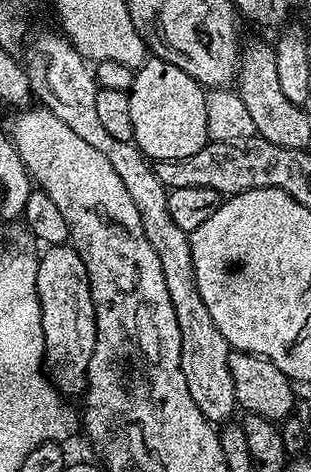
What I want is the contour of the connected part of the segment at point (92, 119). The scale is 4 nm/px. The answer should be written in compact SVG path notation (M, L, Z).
M41 31L29 43L29 48L23 55L25 72L29 74L29 91L37 94L40 102L63 125L67 125L75 132L82 141L87 141L107 161L111 161L111 169L119 173L123 180L123 186L127 193L131 193L131 201L135 201L135 209L139 209L139 217L143 221L143 233L147 241L151 241L151 249L159 257L159 265L163 265L163 281L167 281L167 293L171 297L171 305L175 305L175 321L179 321L179 337L181 338L181 368L183 377L187 377L187 393L191 393L195 405L199 405L199 413L207 417L210 423L214 425L224 425L234 418L233 411L238 410L237 398L235 397L235 385L231 381L231 369L229 368L229 352L231 350L229 343L215 329L215 321L211 321L211 313L207 313L207 305L203 305L203 297L199 297L199 289L195 285L195 273L193 272L193 262L191 261L191 245L189 236L175 221L171 221L171 213L167 209L167 197L169 191L159 181L154 164L146 159L145 154L138 149L134 142L124 143L118 138L111 137L107 133L106 127L102 126L102 121L98 118L98 109L95 105L96 95L98 93L97 78L93 75L93 67L87 62L84 55L81 55L74 49L72 43L65 38L64 34L53 31Z

